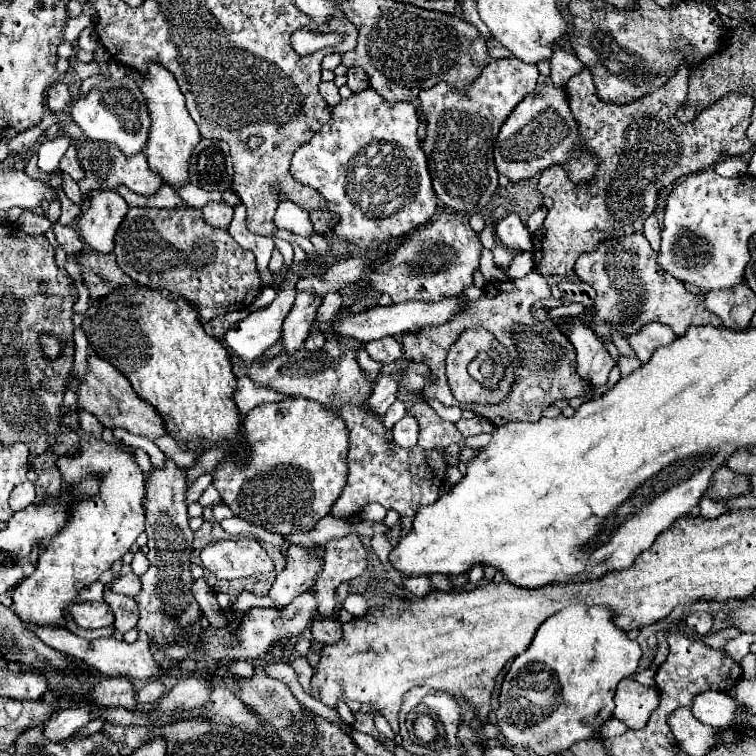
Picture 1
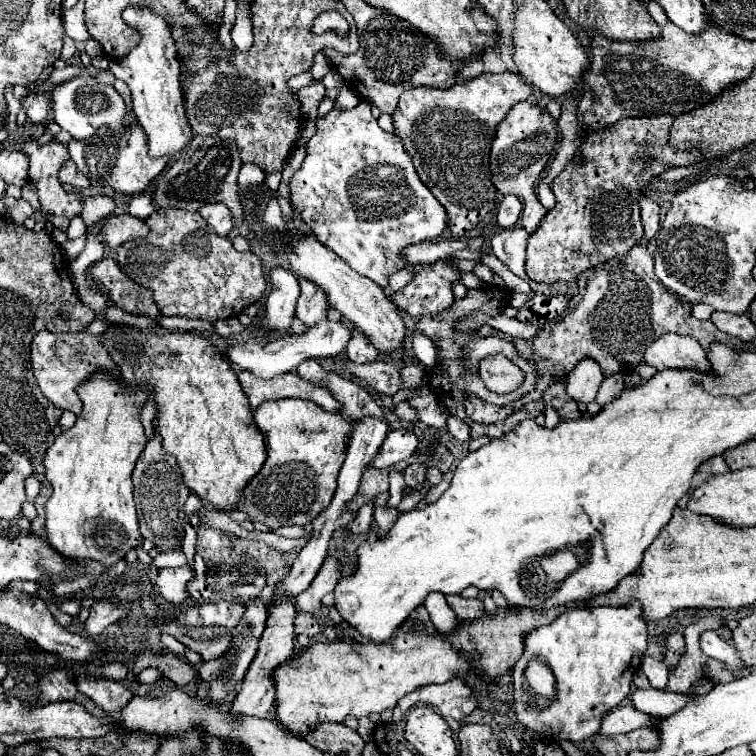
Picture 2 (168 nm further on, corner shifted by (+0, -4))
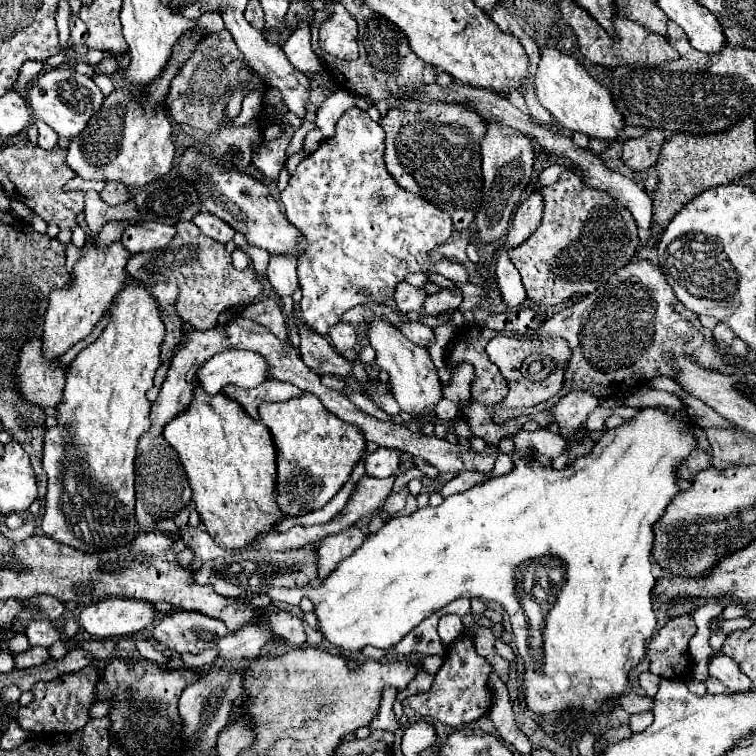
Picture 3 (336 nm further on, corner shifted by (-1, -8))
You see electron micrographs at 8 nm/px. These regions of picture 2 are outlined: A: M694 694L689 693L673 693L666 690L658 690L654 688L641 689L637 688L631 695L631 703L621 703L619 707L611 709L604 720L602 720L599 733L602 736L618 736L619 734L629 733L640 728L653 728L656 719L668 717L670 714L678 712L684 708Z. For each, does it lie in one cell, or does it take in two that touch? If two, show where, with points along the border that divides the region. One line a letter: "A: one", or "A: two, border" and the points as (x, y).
A: two, border (631, 703), (639, 712), (649, 714), (655, 719)

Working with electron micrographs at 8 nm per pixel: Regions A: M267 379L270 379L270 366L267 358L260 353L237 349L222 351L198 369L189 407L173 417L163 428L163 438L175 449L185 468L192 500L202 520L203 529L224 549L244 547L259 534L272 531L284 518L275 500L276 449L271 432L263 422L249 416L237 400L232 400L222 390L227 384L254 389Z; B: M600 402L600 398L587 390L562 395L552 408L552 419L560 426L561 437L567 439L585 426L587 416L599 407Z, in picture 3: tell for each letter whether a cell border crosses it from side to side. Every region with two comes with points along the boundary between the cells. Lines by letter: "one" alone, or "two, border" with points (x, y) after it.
A: two, border (198, 381), (210, 393), (221, 390)
B: one

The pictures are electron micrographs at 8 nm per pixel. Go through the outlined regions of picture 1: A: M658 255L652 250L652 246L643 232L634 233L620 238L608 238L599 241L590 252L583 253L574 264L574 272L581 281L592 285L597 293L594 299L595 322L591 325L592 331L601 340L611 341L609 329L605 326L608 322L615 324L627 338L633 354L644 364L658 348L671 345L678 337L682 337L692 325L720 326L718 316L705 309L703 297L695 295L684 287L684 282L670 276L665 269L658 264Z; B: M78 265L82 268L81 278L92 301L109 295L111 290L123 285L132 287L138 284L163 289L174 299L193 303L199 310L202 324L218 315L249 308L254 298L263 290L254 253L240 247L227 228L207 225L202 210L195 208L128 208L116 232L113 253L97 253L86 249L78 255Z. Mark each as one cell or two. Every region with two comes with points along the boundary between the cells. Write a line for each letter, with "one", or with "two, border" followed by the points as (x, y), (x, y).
A: two, border (626, 337), (637, 331), (646, 322), (656, 321), (666, 324), (675, 334), (676, 338)
B: two, border (113, 253), (117, 266), (134, 283)

